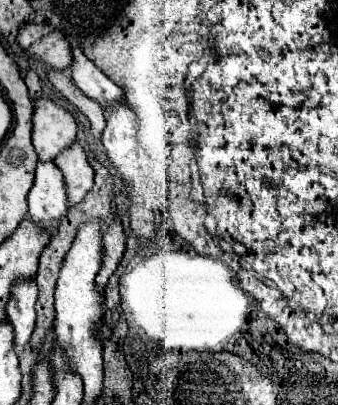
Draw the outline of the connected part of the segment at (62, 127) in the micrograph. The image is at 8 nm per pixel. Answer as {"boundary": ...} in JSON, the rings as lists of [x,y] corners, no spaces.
{"boundary":[[[40,98],[34,102],[32,122],[32,146],[38,154],[38,162],[54,160],[76,138],[78,126],[72,114],[48,98]]]}

